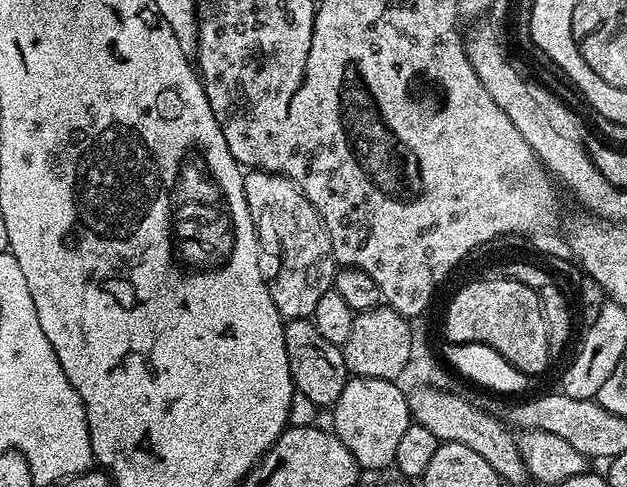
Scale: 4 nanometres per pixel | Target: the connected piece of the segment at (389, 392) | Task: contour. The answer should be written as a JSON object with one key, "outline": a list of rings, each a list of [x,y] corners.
{"outline":[[[350,376],[340,398],[332,405],[334,425],[332,431],[338,441],[356,458],[359,469],[390,468],[396,458],[396,445],[404,435],[404,430],[412,423],[410,402],[407,393],[398,389],[393,380]]]}

